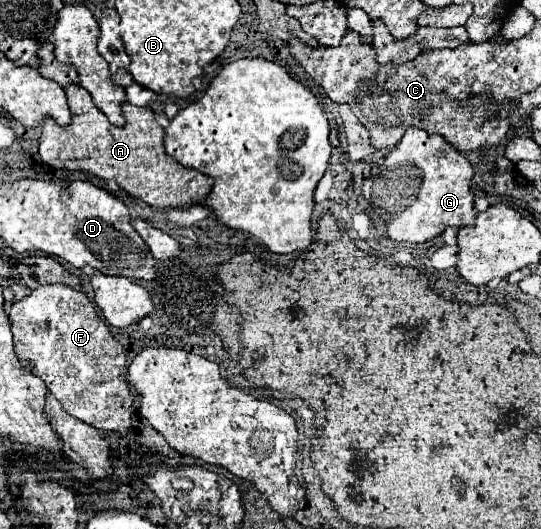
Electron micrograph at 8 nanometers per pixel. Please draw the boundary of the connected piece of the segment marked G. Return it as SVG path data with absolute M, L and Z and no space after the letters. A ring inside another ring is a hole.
M410 126L400 144L386 156L384 168L378 174L382 178L372 182L368 178L366 186L372 190L372 208L384 216L386 234L394 242L426 242L442 234L448 226L472 226L476 220L474 196L470 192L474 170L470 162L438 134Z

